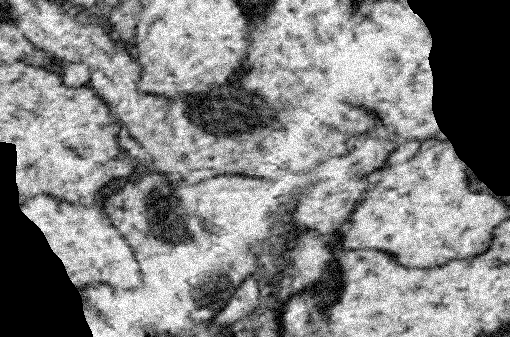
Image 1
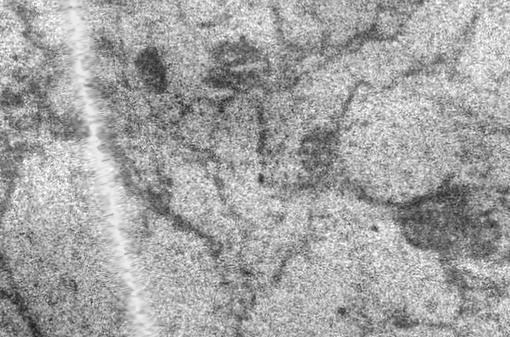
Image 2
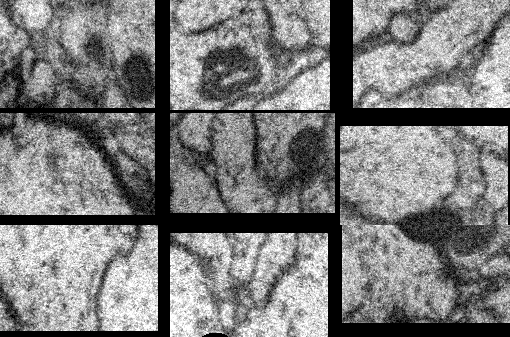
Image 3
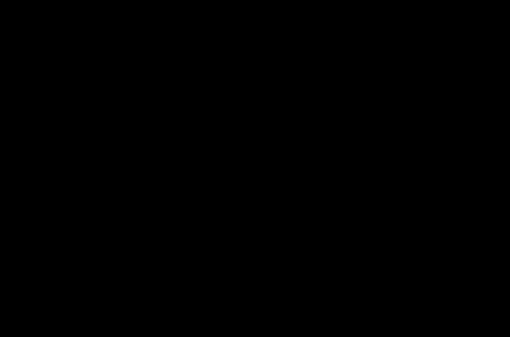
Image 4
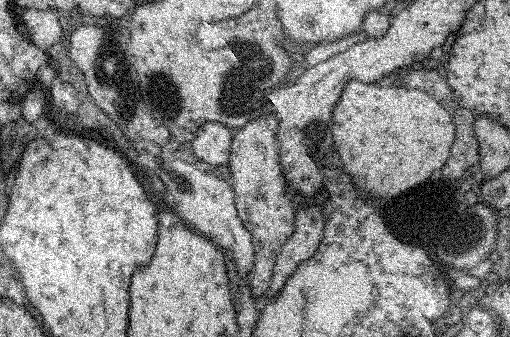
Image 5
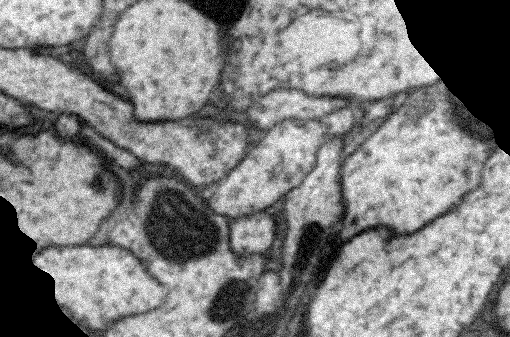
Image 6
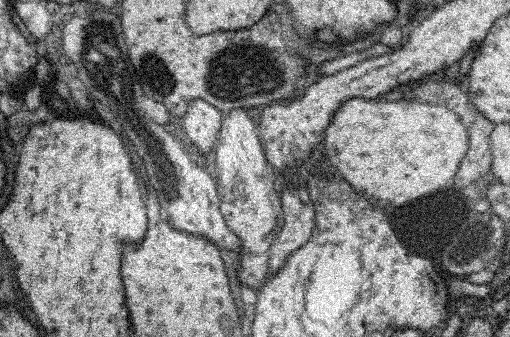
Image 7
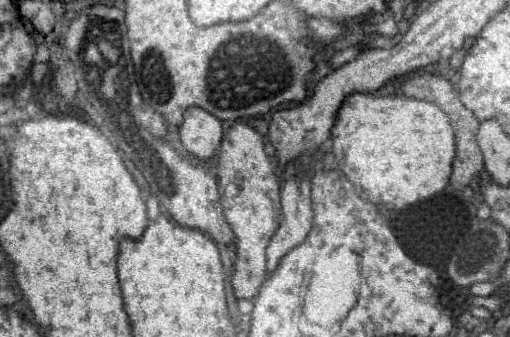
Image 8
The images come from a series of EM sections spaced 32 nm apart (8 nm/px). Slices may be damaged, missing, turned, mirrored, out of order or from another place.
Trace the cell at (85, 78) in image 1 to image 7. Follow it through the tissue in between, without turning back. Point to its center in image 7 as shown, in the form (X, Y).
(392, 35)

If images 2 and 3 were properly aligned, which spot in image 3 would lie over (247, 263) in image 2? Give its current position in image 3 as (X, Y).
(238, 280)

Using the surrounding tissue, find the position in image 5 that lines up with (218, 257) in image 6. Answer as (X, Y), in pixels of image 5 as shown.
(209, 108)

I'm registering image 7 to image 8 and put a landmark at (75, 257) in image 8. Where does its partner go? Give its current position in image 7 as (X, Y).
(77, 254)

